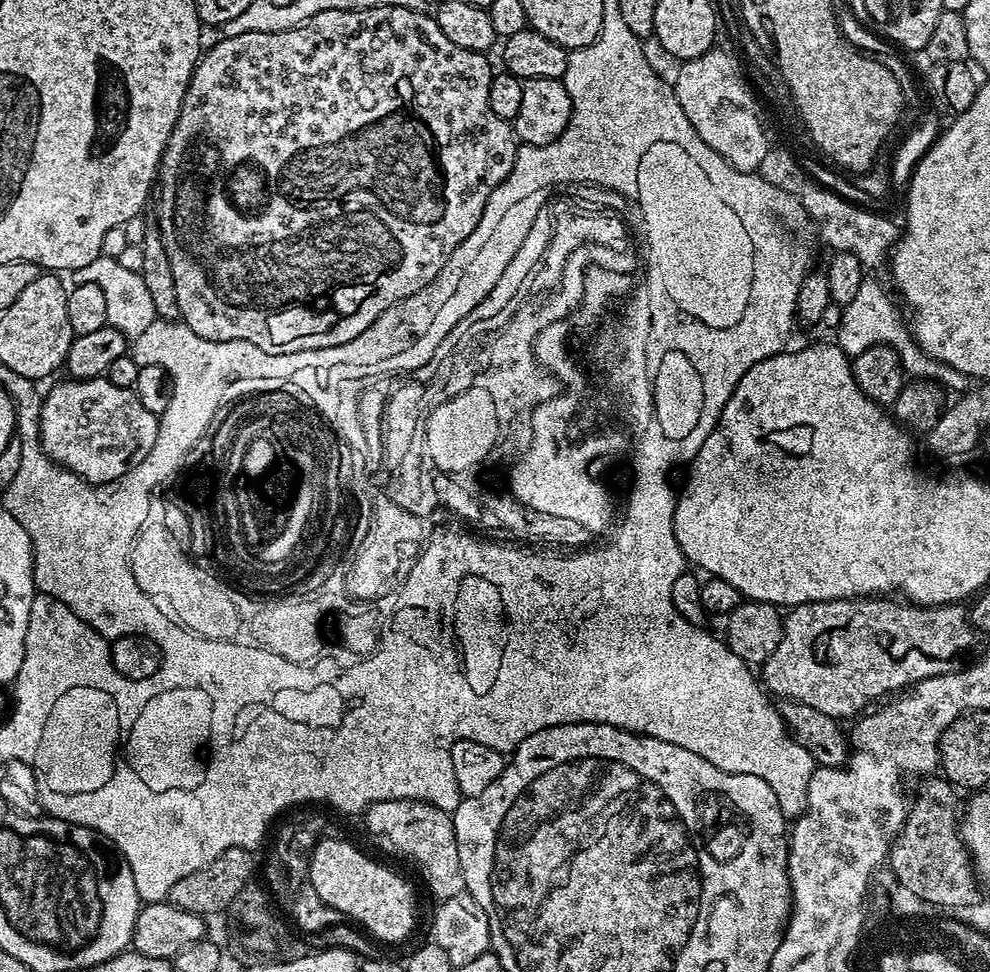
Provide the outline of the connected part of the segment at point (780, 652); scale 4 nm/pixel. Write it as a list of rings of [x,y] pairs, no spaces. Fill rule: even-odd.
[[[849,598],[847,600],[819,600],[809,604],[799,605],[798,610],[789,611],[784,616],[784,633],[782,642],[778,642],[778,650],[770,654],[770,658],[762,665],[762,684],[773,697],[780,700],[801,700],[806,706],[814,706],[814,710],[822,710],[822,714],[833,716],[838,722],[843,721],[843,716],[856,718],[869,706],[875,705],[879,696],[887,697],[889,694],[899,693],[920,680],[929,680],[931,676],[940,676],[944,672],[953,671],[956,659],[972,644],[973,621],[966,611],[963,603],[941,604],[939,606],[925,606],[913,604],[904,598]]]

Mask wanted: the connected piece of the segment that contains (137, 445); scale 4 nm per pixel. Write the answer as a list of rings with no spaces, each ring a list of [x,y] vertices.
[[[96,376],[92,380],[64,378],[61,384],[45,391],[40,401],[40,444],[44,447],[44,455],[61,468],[78,474],[87,484],[114,482],[138,466],[138,462],[150,454],[154,438],[160,435],[160,425],[161,421],[142,406],[133,389],[114,386],[114,382],[104,376]]]

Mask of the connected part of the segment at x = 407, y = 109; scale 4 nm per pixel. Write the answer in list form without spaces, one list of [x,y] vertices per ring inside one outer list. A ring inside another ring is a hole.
[[[380,2],[374,8],[363,8],[362,10],[322,10],[311,16],[305,24],[299,24],[296,28],[274,34],[251,32],[237,36],[224,36],[209,52],[207,49],[196,61],[196,69],[192,71],[184,101],[180,107],[180,117],[170,134],[168,145],[164,148],[164,157],[160,159],[158,169],[160,205],[157,206],[156,212],[160,215],[158,223],[162,242],[166,246],[166,258],[170,262],[170,274],[174,274],[174,290],[178,290],[180,320],[188,324],[190,330],[198,334],[198,338],[206,338],[210,342],[241,340],[258,346],[258,350],[266,350],[266,354],[275,356],[295,352],[313,352],[319,348],[342,346],[358,338],[358,334],[362,334],[362,330],[366,330],[383,312],[390,310],[390,306],[402,302],[402,298],[410,298],[410,294],[418,294],[418,290],[434,282],[442,266],[446,266],[450,254],[461,242],[470,238],[474,226],[478,226],[478,218],[482,218],[482,210],[486,210],[486,202],[490,194],[507,178],[514,166],[518,141],[513,125],[507,120],[498,118],[498,114],[490,110],[490,82],[494,75],[494,67],[492,68],[488,58],[483,52],[462,50],[462,46],[454,46],[454,42],[450,42],[450,38],[442,34],[435,15],[428,13],[427,16],[420,8],[403,8],[394,6],[390,2]]]

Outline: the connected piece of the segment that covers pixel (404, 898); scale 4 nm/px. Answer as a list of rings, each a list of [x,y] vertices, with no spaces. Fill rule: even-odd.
[[[324,838],[319,841],[309,859],[309,872],[307,883],[318,890],[334,910],[338,910],[349,921],[357,920],[368,932],[373,932],[380,940],[389,940],[396,944],[399,940],[404,940],[412,932],[412,927],[416,924],[416,900],[412,897],[412,888],[396,872],[391,872],[384,864],[379,864],[376,860],[371,860],[364,852],[359,852],[352,844],[347,844],[344,840],[328,840]]]

